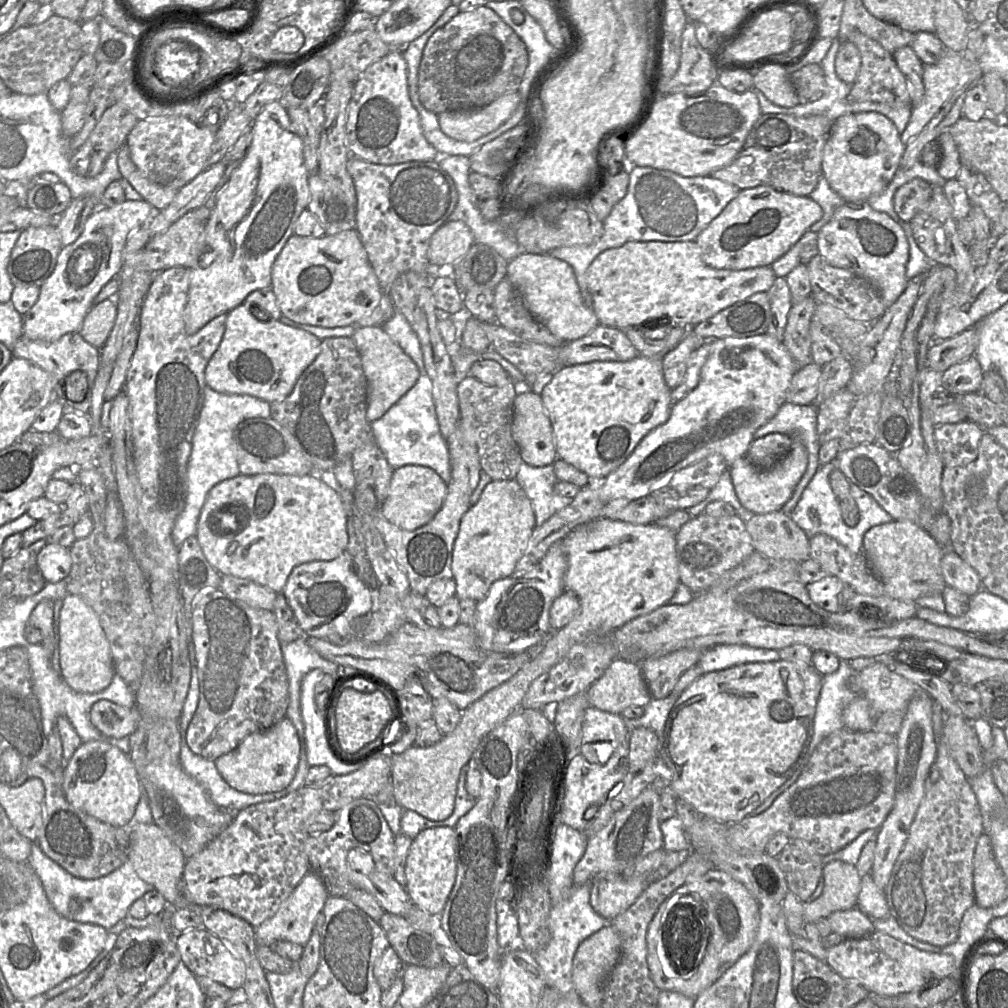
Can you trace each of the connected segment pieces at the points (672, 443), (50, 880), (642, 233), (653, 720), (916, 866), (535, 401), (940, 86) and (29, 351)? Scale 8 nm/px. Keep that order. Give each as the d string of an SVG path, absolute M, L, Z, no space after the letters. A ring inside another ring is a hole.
M767 333L756 335L752 337L725 337L725 338L717 338L711 340L711 348L709 355L701 368L700 371L700 379L697 386L689 392L685 397L680 399L678 402L673 403L670 411L669 418L657 426L653 430L651 430L635 447L632 453L628 456L628 458L614 471L612 471L605 479L601 482L591 482L593 484L600 483L600 499L604 503L609 503L613 500L624 498L628 500L635 500L647 495L650 495L652 491L654 491L657 487L661 485L663 481L665 481L669 476L678 472L679 470L688 467L703 458L711 455L711 454L720 454L724 457L727 466L733 464L733 462L743 456L746 456L748 448L754 438L754 433L756 430L766 424L770 419L774 417L782 404L786 402L786 393L789 388L791 379L795 372L798 370L798 365L786 349L783 342Z
M33 843L31 854L26 862L41 879L47 898L58 914L81 923L100 925L106 930L111 929L127 916L133 902L155 889L152 884L143 881L137 875L130 859L112 873L97 879L73 876L49 858L36 843ZM75 898L79 899L81 908L71 913L70 902Z
M629 166L627 194L603 221L603 234L594 244L559 247L548 254L571 265L582 296L589 304L586 271L603 251L617 248L630 241L687 242L695 241L724 208L735 199L741 189L736 185L711 176L683 177L668 170L652 167Z
M671 693L668 697L663 698L663 699L652 698L651 701L644 707L644 714L640 718L637 718L637 719L623 718L624 723L628 727L629 731L637 727L646 727L646 728L651 729L658 736L659 747L660 747L660 741L664 734L667 718L676 700L679 698L679 696L680 696L679 694Z
M941 731L936 760L927 778L923 799L884 890L891 916L908 935L939 947L957 940L963 914L975 903L973 860L977 841L982 834L979 802L968 777L952 757Z
M516 394L513 400L512 437L524 463L543 467L557 459L552 426L540 394Z
M944 50L936 63L924 65L924 95L918 104L913 105L909 122L900 134L903 144L906 145L934 117L974 63L965 59L962 52Z
M79 332L67 333L54 342L35 341L22 336L15 343L13 355L29 360L49 373L53 380L54 399L70 406L74 412L89 414L94 381L100 365L100 350L86 342Z

